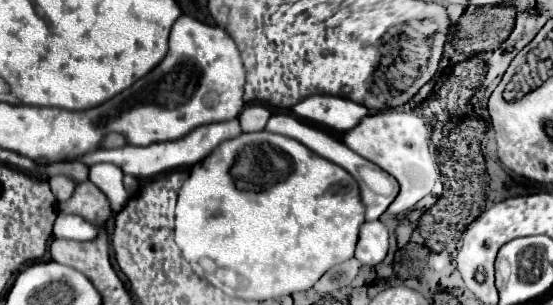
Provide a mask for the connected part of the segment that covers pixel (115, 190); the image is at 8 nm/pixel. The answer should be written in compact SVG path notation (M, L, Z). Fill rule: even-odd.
M100 162L90 166L90 180L108 196L114 212L120 212L130 198L122 186L122 178L124 178L122 170L114 164Z

